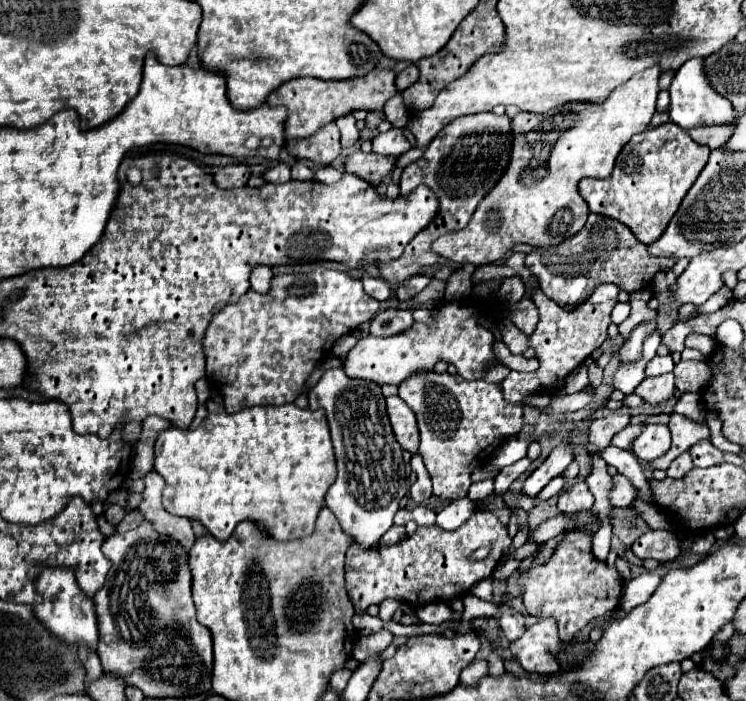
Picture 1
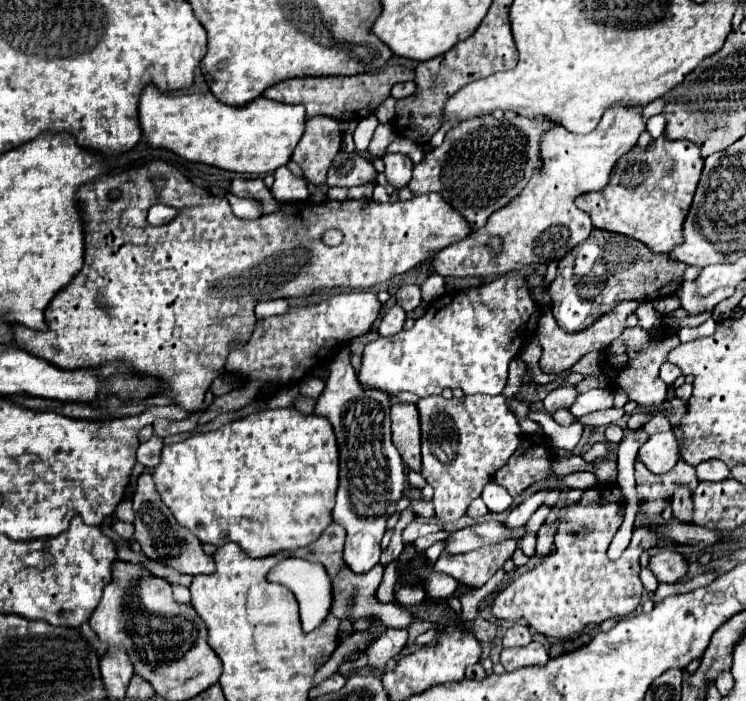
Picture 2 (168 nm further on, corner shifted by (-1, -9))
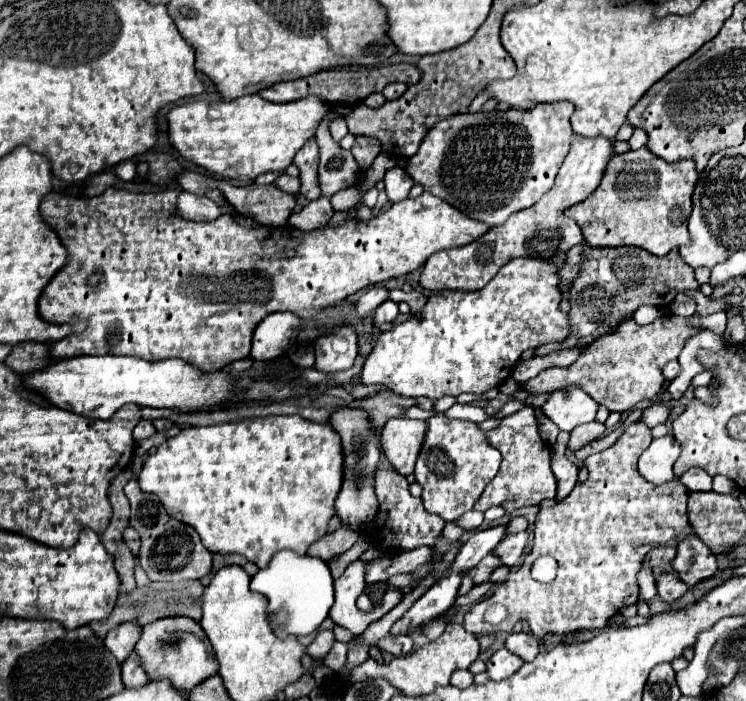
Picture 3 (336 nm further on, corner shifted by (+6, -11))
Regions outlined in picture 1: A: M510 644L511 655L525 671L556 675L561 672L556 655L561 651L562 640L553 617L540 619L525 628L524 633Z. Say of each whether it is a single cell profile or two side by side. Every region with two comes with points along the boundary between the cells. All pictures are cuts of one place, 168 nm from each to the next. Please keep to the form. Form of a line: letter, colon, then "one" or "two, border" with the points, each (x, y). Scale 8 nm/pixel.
A: one

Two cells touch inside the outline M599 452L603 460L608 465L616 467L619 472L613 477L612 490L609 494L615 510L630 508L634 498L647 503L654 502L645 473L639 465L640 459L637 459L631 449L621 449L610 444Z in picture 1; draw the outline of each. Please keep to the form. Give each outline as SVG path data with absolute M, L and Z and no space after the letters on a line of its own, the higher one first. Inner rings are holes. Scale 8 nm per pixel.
M610 444L607 448L599 452L608 465L616 467L620 475L625 475L627 479L631 480L631 483L633 483L639 491L638 499L646 501L647 503L654 502L645 473L643 473L643 469L641 469L641 465L639 465L640 459L637 459L631 449L621 449Z
M617 474L613 477L612 490L609 496L615 510L630 508L634 498L638 498L638 493L639 491L625 475Z

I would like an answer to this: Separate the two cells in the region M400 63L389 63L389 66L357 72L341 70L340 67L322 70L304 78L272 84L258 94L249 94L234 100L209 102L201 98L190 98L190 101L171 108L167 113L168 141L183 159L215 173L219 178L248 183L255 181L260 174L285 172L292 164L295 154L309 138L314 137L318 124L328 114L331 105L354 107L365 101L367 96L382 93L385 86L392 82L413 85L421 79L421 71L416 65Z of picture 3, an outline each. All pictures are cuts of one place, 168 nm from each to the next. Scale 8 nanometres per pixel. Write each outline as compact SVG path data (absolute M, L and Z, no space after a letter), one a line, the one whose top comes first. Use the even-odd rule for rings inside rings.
M404 62L389 63L389 66L381 66L381 68L371 68L371 70L341 70L340 67L329 70L322 70L317 74L313 74L304 78L288 80L272 84L268 88L264 88L258 92L261 99L274 103L285 103L301 100L309 96L318 96L322 103L335 106L357 106L365 101L365 98L371 94L382 93L385 86L392 82L401 82L406 85L416 84L421 79L421 71L414 64L403 64Z
M249 94L234 100L209 102L201 98L171 108L167 113L169 142L180 156L201 166L219 178L253 182L257 176L267 172L285 172L293 162L293 157L314 137L321 119L328 114L330 105L322 103L318 96L309 96L293 102L274 103L261 99L258 94Z

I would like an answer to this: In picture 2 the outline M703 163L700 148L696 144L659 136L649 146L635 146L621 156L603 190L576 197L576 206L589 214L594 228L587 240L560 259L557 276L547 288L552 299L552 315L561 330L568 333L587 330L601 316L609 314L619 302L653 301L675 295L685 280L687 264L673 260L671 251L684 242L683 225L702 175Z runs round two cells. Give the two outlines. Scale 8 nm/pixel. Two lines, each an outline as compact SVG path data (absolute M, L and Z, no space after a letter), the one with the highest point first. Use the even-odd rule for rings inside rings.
M659 136L649 146L635 146L621 156L607 186L576 197L575 204L589 214L594 228L643 242L652 252L671 253L684 242L683 225L702 175L703 163L696 144Z
M597 228L557 265L557 276L547 288L553 305L550 309L556 324L568 333L587 330L619 302L653 301L675 295L687 269L687 264L673 260L671 253L652 252L643 242Z

